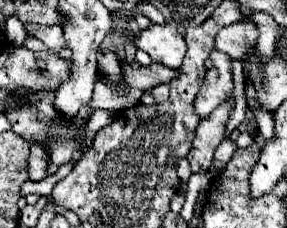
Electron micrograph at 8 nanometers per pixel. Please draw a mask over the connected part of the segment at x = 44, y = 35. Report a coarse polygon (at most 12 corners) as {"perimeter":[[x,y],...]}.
{"perimeter":[[23,26],[47,48],[65,48],[59,26]]}

